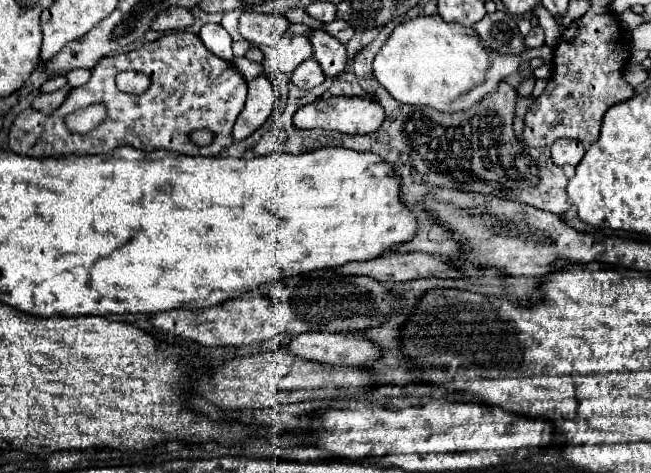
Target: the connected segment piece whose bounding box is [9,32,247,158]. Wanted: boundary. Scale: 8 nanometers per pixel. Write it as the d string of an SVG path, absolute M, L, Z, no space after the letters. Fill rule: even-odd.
M175 32L147 42L137 50L103 58L91 80L85 86L73 88L65 102L53 112L43 114L27 108L17 114L11 132L9 148L23 156L63 156L63 154L107 154L117 146L133 146L139 150L173 150L187 156L217 156L233 144L233 124L243 110L247 96L247 82L231 62L213 56L193 32ZM135 70L149 76L151 86L143 94L125 94L115 86L117 72ZM95 102L105 102L107 118L89 134L67 132L63 120L69 112L85 108ZM197 130L211 130L213 142L197 146L191 134Z

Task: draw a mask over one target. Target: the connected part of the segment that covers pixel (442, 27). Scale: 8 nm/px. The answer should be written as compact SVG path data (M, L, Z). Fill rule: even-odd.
M435 14L435 16L417 16L413 20L407 20L407 22L399 24L393 30L389 40L383 44L383 48L375 56L373 76L377 78L377 82L383 88L389 90L389 94L395 100L399 100L403 104L431 106L431 108L435 108L439 112L447 112L447 114L451 114L451 112L465 112L465 110L473 108L475 104L479 104L481 98L487 98L487 96L495 94L499 84L509 74L519 72L521 62L529 62L533 58L541 58L545 63L550 63L552 60L551 48L546 44L541 48L528 50L529 52L525 52L525 54L520 56L501 54L497 50L485 48L473 28L465 28L465 26L455 26L455 24L443 22L443 18L439 18L439 14Z

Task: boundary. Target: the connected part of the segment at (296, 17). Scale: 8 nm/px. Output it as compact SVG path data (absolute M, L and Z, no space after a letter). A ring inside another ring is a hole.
M295 8L295 10L289 10L289 12L285 14L285 18L287 18L291 24L307 24L309 28L311 28L311 26L319 28L319 26L321 26L317 20L313 20L311 16L307 16L305 10L297 10L297 8Z

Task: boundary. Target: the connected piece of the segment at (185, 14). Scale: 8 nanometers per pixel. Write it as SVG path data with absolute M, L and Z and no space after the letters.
M171 8L165 10L163 14L159 14L159 18L155 18L151 30L183 30L187 26L191 26L195 22L195 16L191 14L191 10L187 8Z

